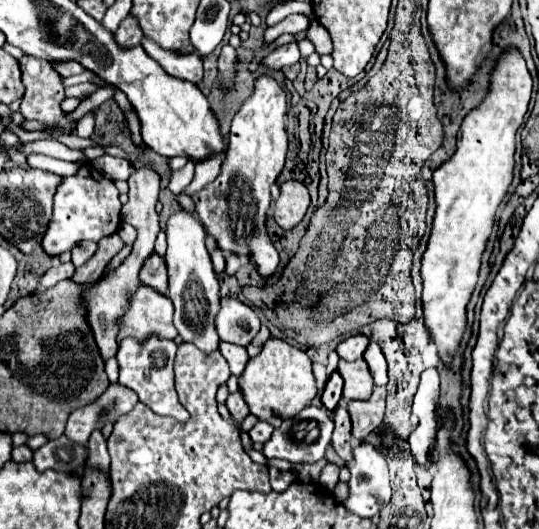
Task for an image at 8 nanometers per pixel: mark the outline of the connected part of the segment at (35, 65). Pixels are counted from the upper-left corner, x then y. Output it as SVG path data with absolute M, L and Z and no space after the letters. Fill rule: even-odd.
M22 55L18 61L26 87L20 107L22 115L26 119L38 119L48 125L56 123L66 129L74 129L76 123L68 123L66 113L60 109L60 103L64 99L64 85L60 81L60 75L44 59Z

